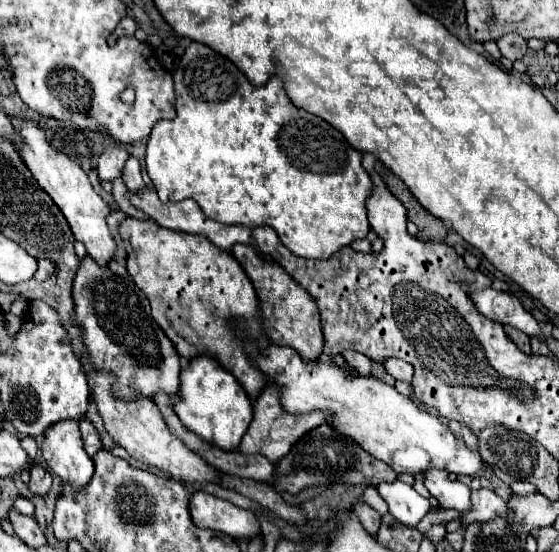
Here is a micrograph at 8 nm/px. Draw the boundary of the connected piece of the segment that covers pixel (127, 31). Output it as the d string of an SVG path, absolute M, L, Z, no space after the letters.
M125 17L123 21L119 21L119 25L117 25L117 29L115 29L115 35L117 35L117 37L121 37L121 35L133 35L135 29L137 29L135 19Z

